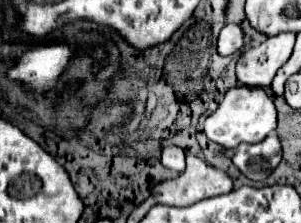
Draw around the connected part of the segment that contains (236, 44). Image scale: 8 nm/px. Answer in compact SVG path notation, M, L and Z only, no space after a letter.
M227 23L223 29L221 29L221 35L219 35L219 53L221 55L231 55L235 51L239 51L243 47L243 31L239 25L235 23Z

